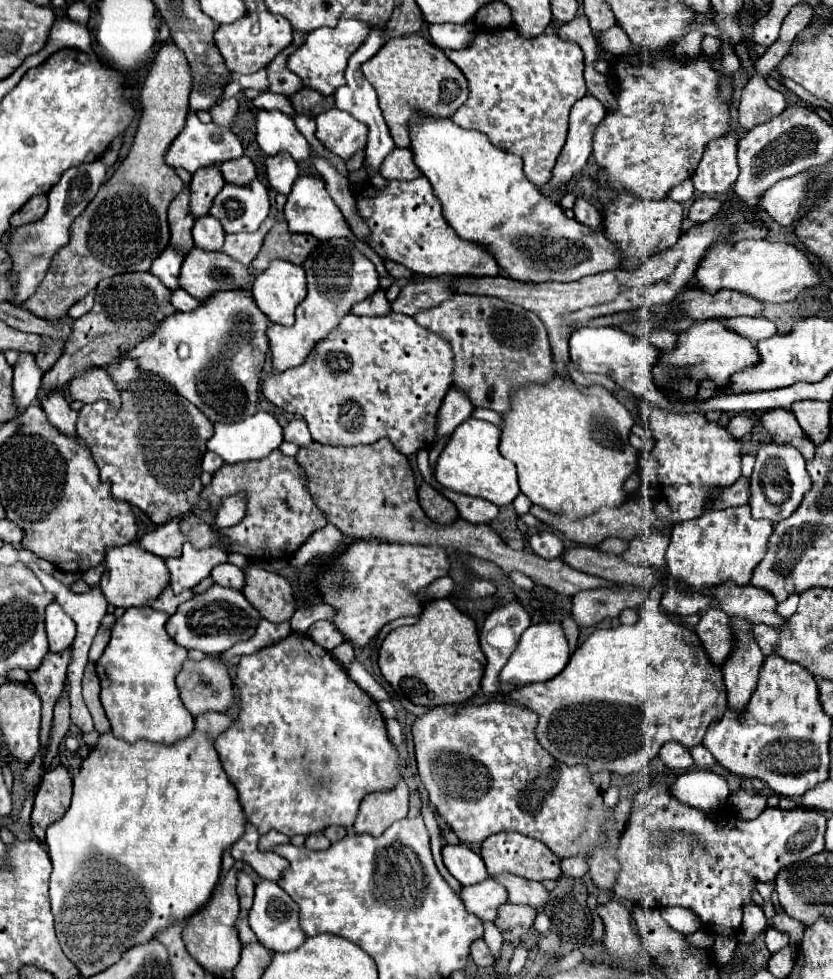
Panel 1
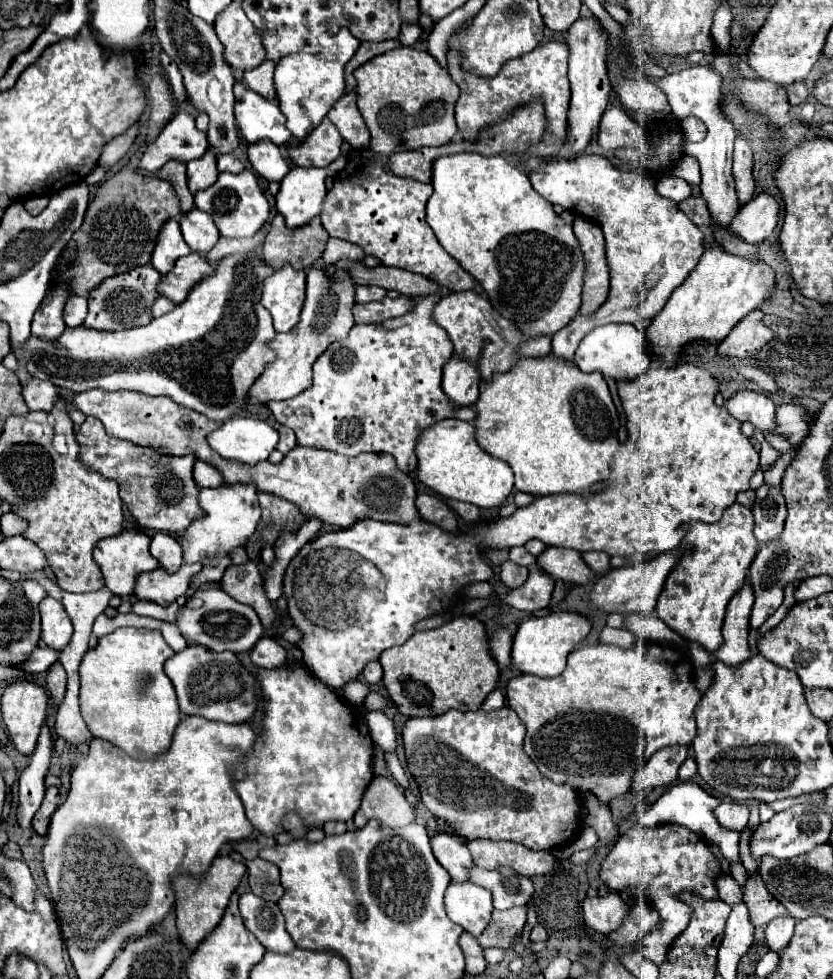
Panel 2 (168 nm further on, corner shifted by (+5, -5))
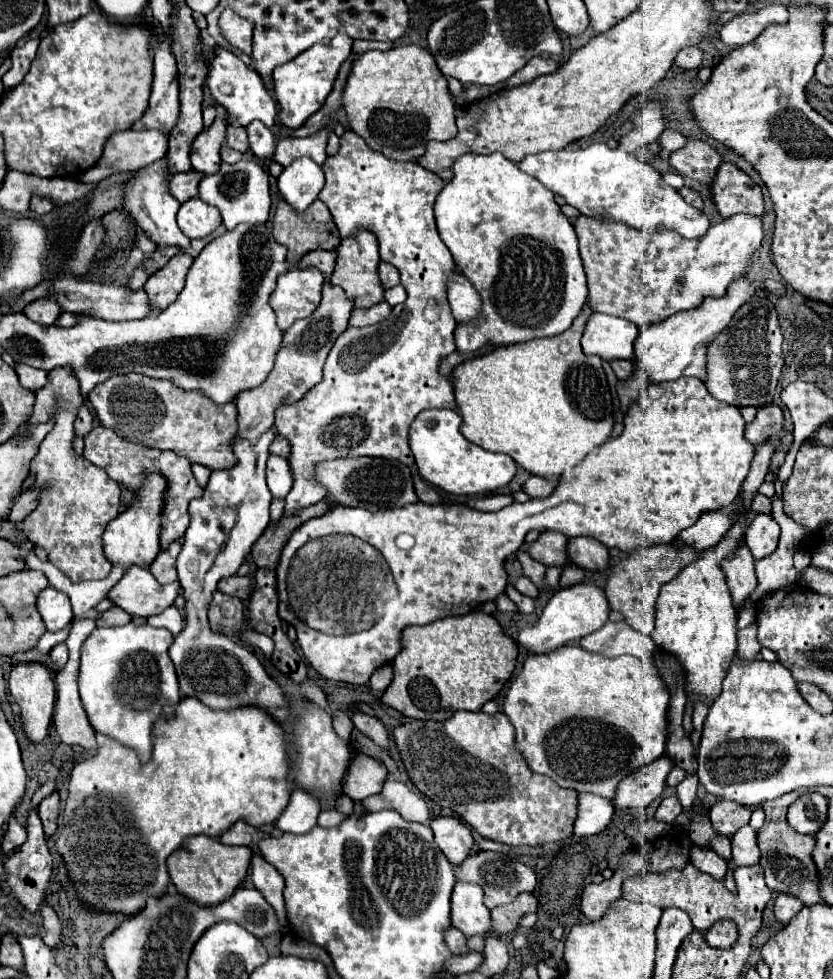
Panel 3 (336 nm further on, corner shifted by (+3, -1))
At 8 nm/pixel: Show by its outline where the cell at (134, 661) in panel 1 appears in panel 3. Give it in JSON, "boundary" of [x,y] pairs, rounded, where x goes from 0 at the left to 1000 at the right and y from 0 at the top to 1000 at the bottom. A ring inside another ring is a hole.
{"boundary":[[[154,635],[149,639],[113,641],[98,660],[96,672],[96,713],[110,744],[163,766],[170,778],[182,774],[185,740],[199,719],[216,715],[214,693],[202,670],[206,648],[180,637]]]}

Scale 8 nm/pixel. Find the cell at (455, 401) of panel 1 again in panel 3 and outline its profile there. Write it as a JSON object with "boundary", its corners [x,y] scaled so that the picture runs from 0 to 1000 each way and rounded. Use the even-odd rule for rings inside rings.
{"boundary":[[[600,155],[586,157],[586,159],[557,157],[550,163],[545,163],[545,168],[543,168],[543,182],[535,186],[535,190],[528,194],[528,198],[523,202],[521,221],[523,221],[528,243],[538,251],[540,259],[545,261],[547,272],[571,292],[571,296],[576,298],[576,304],[579,304],[581,327],[574,327],[571,331],[550,331],[550,335],[545,339],[550,362],[571,362],[583,351],[619,351],[619,349],[634,349],[634,347],[641,347],[641,345],[660,345],[660,343],[679,339],[687,333],[689,325],[696,321],[696,317],[701,315],[703,304],[706,304],[701,273],[699,266],[696,266],[696,259],[694,259],[694,243],[691,243],[687,227],[672,217],[672,210],[665,206],[665,198],[658,192],[653,192],[643,182],[629,178],[615,163],[605,161]]]}

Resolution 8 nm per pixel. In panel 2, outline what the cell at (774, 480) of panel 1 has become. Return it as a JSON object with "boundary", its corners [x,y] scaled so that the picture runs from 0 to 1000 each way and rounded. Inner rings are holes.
{"boundary":[[[917,494],[908,501],[908,515],[903,519],[905,523],[905,547],[912,556],[920,556],[924,552],[934,552],[934,547],[941,541],[944,531],[944,515],[934,498],[924,498]]]}

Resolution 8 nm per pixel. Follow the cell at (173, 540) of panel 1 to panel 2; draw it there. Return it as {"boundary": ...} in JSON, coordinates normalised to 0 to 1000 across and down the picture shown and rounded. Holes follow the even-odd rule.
{"boundary":[[[190,543],[180,556],[182,568],[192,574],[192,580],[209,586],[218,578],[218,560],[209,547]]]}

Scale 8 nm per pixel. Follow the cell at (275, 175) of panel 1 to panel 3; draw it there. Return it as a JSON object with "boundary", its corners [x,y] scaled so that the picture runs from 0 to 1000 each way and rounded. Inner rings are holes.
{"boundary":[[[310,123],[303,125],[298,131],[298,145],[300,145],[300,153],[305,155],[307,161],[312,163],[327,163],[329,161],[329,153],[331,153],[331,143],[327,139],[327,135],[312,127]]]}

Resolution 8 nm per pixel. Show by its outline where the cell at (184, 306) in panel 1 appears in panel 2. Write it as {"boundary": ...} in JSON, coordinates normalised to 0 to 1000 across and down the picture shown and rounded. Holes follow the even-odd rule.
{"boundary":[[[190,302],[190,306],[185,306],[185,311],[182,311],[182,323],[190,325],[190,323],[204,319],[206,315],[209,315],[209,308],[206,306],[199,306],[197,302]]]}

